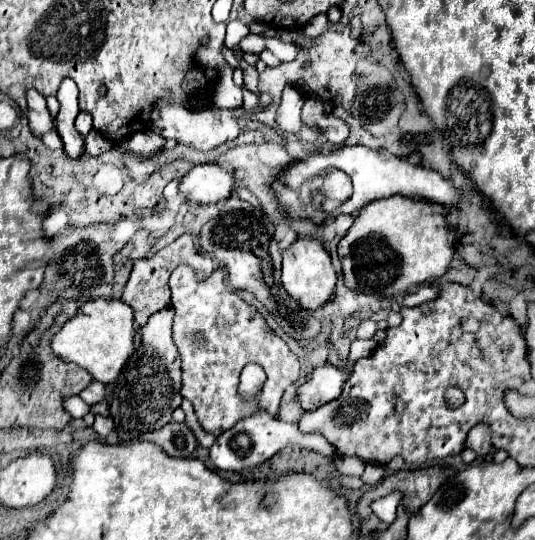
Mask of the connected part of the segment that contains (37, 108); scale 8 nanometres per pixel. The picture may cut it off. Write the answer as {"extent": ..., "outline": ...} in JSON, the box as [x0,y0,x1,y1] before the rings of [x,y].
{"extent":[27,88,53,136],"outline":[[[29,88],[27,92],[27,118],[29,118],[29,128],[35,136],[43,136],[53,128],[53,118],[47,110],[45,98],[33,88]]]}

